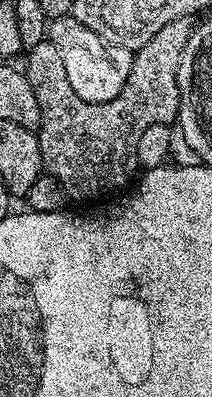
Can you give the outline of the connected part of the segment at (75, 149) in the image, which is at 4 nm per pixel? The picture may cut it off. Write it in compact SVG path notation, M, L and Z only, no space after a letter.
M189 18L167 22L151 42L136 49L131 74L127 74L123 90L106 104L88 104L71 90L63 58L59 58L59 50L55 50L49 39L28 49L23 71L39 101L41 126L35 133L42 166L48 175L57 179L70 201L93 200L123 187L129 179L132 181L133 171L139 168L137 151L143 130L147 130L147 126L172 125L176 121L179 110L177 67L194 27L194 21Z

